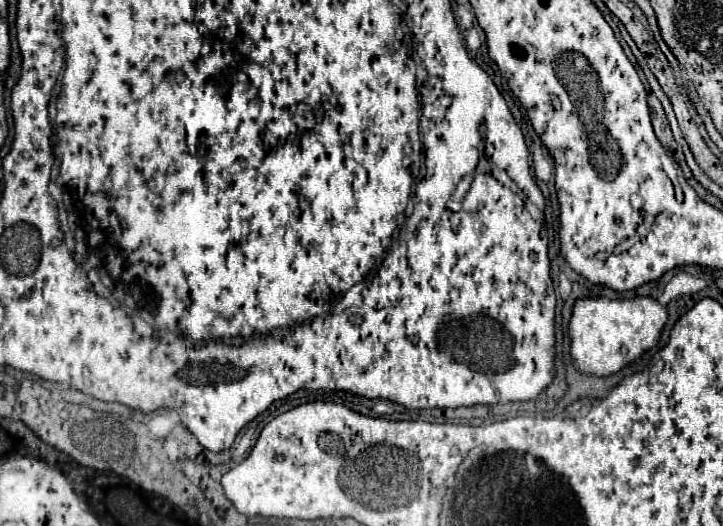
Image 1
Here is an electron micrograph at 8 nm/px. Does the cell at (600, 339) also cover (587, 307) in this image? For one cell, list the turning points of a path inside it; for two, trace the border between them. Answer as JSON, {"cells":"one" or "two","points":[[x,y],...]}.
{"cells":"one","points":[[586,334]]}

